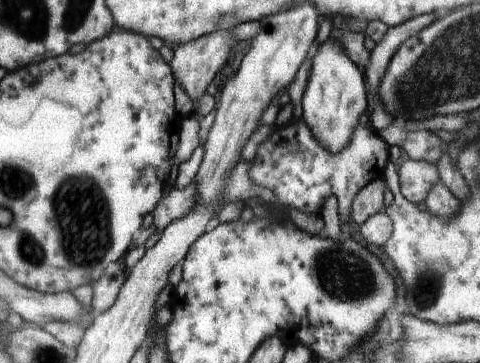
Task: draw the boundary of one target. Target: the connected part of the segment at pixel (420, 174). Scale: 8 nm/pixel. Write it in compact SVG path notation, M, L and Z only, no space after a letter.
M408 159L398 170L399 187L406 200L415 205L426 200L428 192L440 182L437 164L426 160Z

